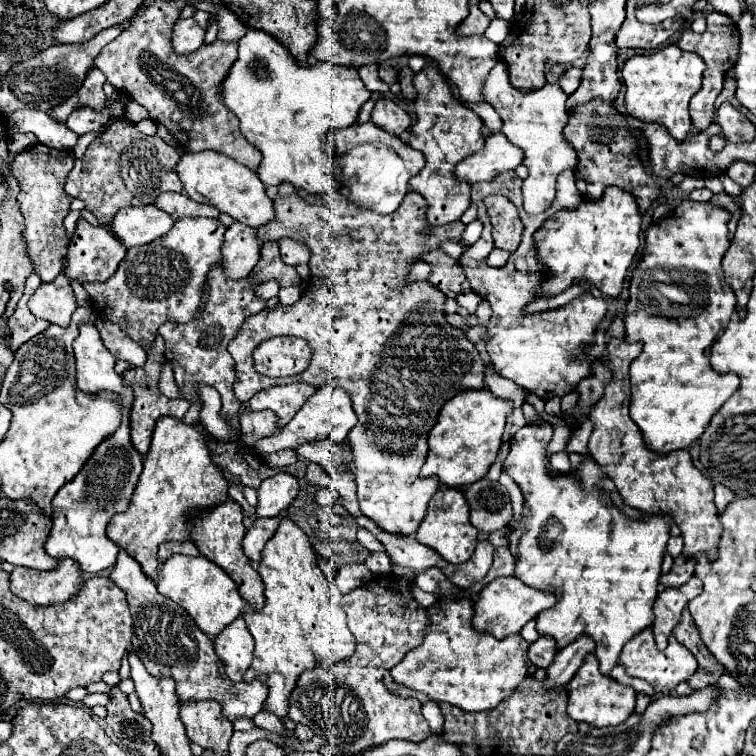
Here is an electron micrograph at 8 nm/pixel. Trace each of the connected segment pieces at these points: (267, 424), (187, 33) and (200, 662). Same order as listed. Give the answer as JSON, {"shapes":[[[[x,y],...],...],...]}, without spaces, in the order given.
{"shapes":[[[[248,412],[240,416],[240,444],[246,448],[254,448],[258,440],[276,434],[278,418],[274,412]]],[[[194,18],[178,20],[172,30],[172,46],[178,56],[188,56],[204,44],[204,30],[196,24]]],[[[120,550],[110,578],[126,592],[134,620],[132,646],[136,648],[136,654],[152,676],[172,676],[176,680],[176,692],[180,700],[216,700],[222,704],[222,714],[230,722],[240,716],[252,718],[264,708],[268,688],[262,678],[254,678],[252,682],[232,682],[212,650],[212,640],[190,620],[190,616],[180,606],[158,592],[154,580],[148,578],[142,566],[124,550]]]]}

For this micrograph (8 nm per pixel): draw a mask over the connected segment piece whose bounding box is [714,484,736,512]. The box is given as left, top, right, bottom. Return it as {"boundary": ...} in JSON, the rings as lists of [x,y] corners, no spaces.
{"boundary":[[[714,484],[714,492],[716,492],[716,508],[718,508],[720,512],[726,508],[726,502],[730,502],[730,500],[736,498],[734,492],[722,488],[722,484]]]}

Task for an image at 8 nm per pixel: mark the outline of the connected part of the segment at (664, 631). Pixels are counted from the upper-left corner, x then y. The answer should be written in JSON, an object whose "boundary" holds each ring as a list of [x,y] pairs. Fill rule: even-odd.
{"boundary":[[[694,576],[690,578],[686,584],[678,586],[678,588],[666,588],[664,592],[658,594],[656,604],[654,604],[654,614],[656,620],[652,624],[652,632],[656,638],[656,646],[660,650],[666,648],[668,644],[668,636],[672,634],[674,626],[680,622],[682,610],[688,606],[688,602],[698,596],[702,592],[702,584],[700,580]]]}

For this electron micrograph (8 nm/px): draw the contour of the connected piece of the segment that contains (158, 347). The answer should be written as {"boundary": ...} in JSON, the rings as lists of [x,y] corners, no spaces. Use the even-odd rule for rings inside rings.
{"boundary":[[[156,340],[156,344],[152,346],[152,352],[148,352],[148,360],[144,366],[140,368],[130,368],[124,372],[124,378],[132,384],[134,388],[134,404],[132,404],[132,442],[136,444],[136,450],[146,456],[148,448],[150,448],[150,440],[152,440],[152,432],[154,432],[154,424],[160,416],[174,416],[174,418],[182,418],[188,408],[190,402],[182,400],[182,398],[168,398],[158,390],[158,378],[160,378],[160,360],[162,360],[162,352],[164,352],[164,342]]]}

